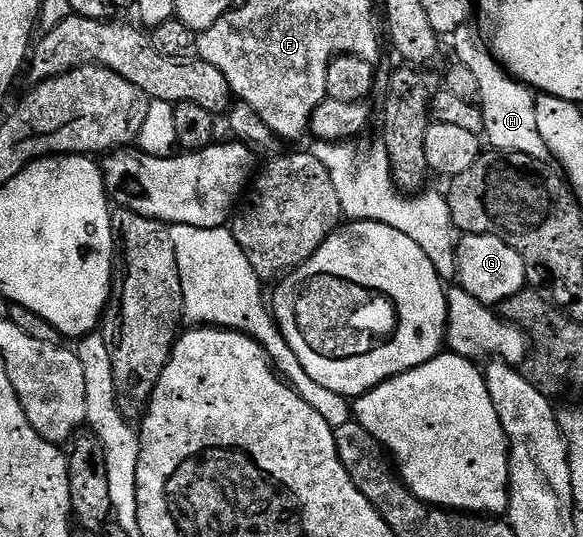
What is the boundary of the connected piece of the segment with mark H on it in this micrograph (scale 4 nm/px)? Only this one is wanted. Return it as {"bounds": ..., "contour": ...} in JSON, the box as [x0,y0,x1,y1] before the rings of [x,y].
{"bounds":[451,25,543,159],"contour":[[[466,25],[458,29],[457,32],[452,35],[451,43],[453,43],[454,53],[457,54],[457,56],[455,56],[456,62],[462,63],[467,69],[471,69],[471,74],[475,77],[475,82],[479,84],[477,99],[479,100],[479,106],[483,113],[483,121],[485,122],[484,138],[487,140],[487,143],[487,138],[489,138],[489,143],[493,146],[490,148],[492,148],[494,152],[523,153],[532,159],[541,159],[543,155],[543,144],[541,134],[539,133],[537,118],[535,117],[537,100],[534,92],[526,87],[524,83],[517,82],[517,80],[498,63],[492,51],[489,50],[486,40],[479,34],[479,31],[478,35],[479,36],[477,36],[477,31],[473,28],[473,25]]]}

